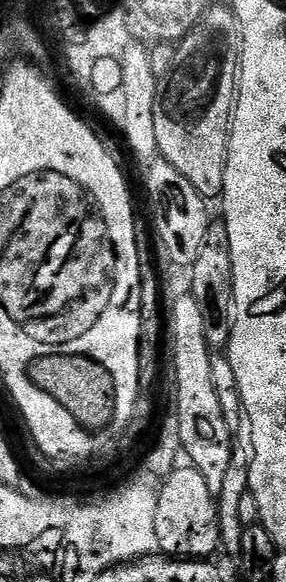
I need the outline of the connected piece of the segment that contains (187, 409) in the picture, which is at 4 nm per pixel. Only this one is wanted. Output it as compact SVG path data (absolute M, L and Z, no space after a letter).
M189 296L180 298L170 306L172 313L172 365L176 368L176 408L174 414L181 427L181 443L183 456L189 457L191 468L197 469L206 479L206 487L210 487L213 495L222 491L222 482L226 479L226 470L232 463L233 430L226 427L226 419L222 411L222 403L218 403L218 391L214 391L214 379L212 378L213 350L206 343L206 323L202 323L202 307L198 307L198 299Z

